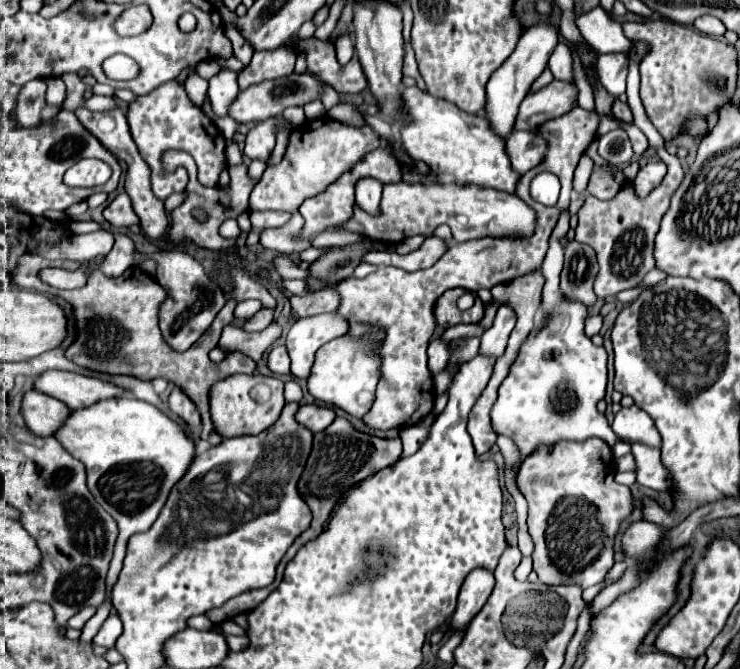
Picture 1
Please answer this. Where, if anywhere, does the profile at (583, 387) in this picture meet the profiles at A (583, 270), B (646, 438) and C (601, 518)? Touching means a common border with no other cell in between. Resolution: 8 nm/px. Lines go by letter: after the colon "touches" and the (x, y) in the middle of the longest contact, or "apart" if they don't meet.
A: touches (560, 288)
B: touches (613, 432)
C: touches (569, 439)

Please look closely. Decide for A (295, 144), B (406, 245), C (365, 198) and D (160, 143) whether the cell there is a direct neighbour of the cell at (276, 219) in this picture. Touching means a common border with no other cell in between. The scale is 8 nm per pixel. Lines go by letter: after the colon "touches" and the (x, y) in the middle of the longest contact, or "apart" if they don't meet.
A: touches (271, 210)
B: apart
C: apart
D: apart

